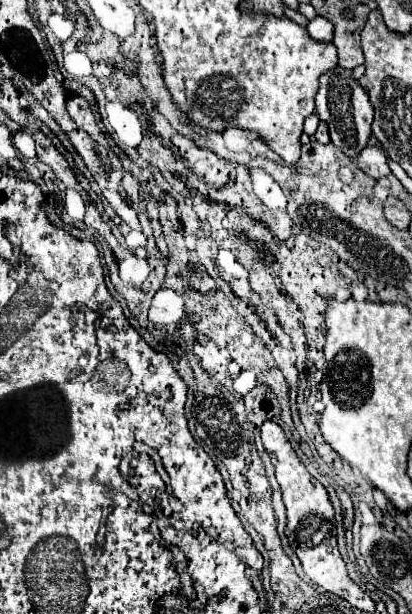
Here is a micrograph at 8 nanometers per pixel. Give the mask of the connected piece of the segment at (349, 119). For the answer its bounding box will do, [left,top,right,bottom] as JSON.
[315,66,373,158]

